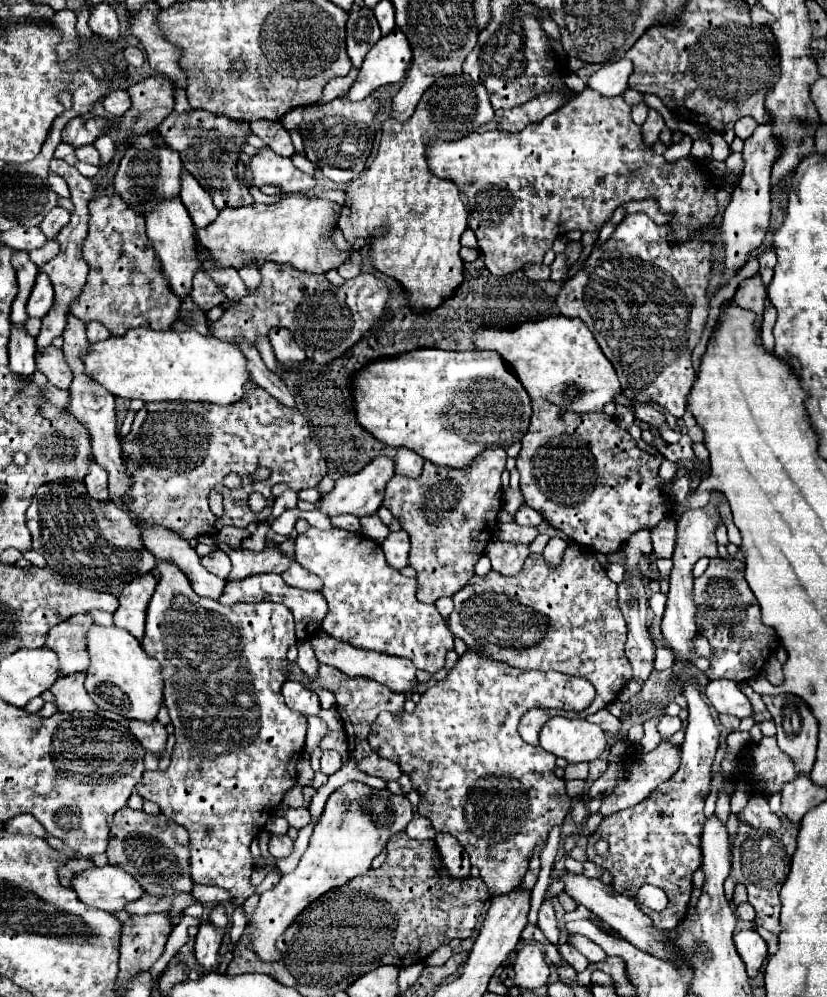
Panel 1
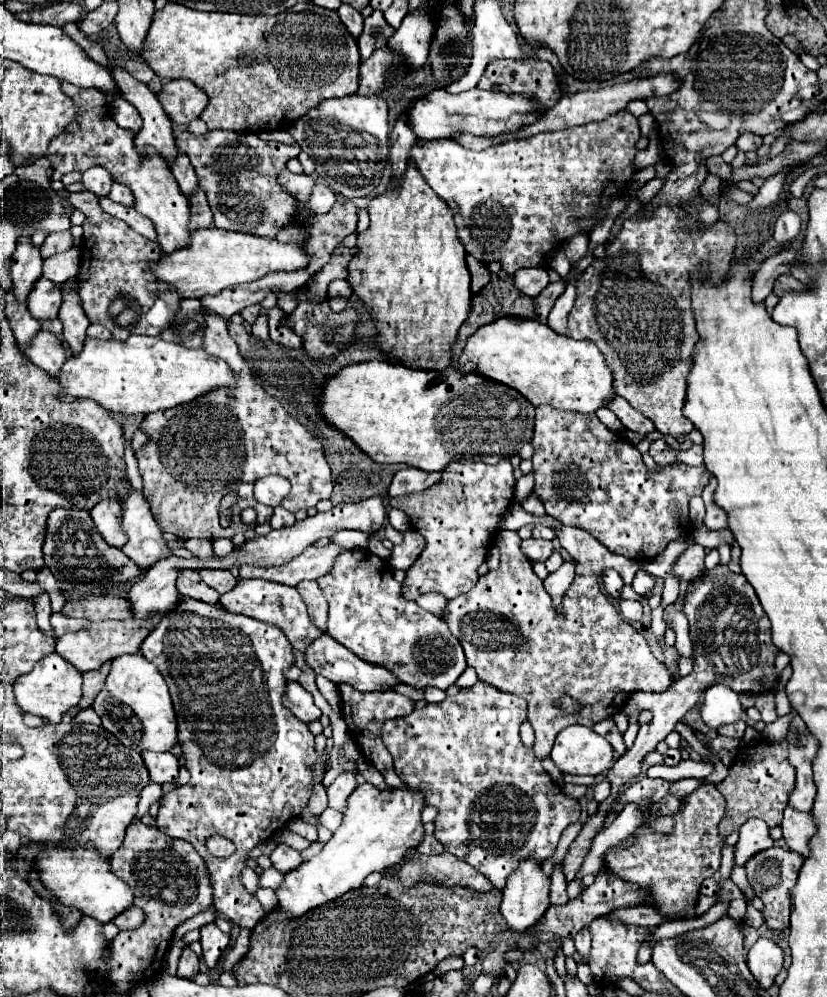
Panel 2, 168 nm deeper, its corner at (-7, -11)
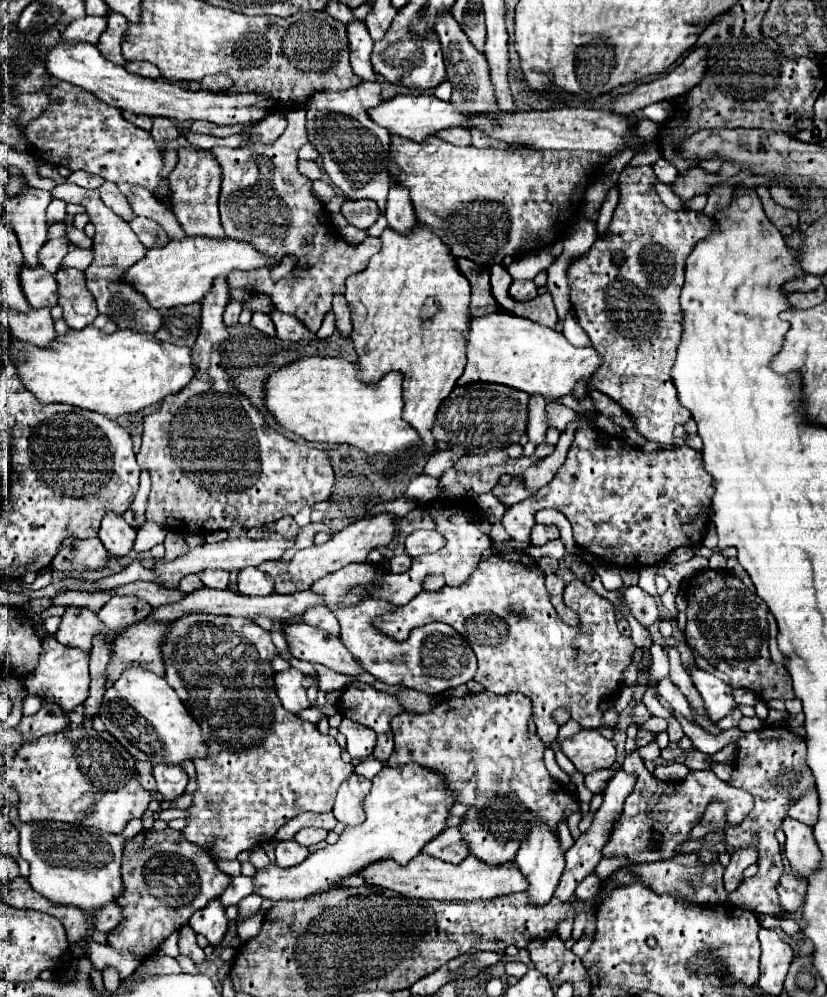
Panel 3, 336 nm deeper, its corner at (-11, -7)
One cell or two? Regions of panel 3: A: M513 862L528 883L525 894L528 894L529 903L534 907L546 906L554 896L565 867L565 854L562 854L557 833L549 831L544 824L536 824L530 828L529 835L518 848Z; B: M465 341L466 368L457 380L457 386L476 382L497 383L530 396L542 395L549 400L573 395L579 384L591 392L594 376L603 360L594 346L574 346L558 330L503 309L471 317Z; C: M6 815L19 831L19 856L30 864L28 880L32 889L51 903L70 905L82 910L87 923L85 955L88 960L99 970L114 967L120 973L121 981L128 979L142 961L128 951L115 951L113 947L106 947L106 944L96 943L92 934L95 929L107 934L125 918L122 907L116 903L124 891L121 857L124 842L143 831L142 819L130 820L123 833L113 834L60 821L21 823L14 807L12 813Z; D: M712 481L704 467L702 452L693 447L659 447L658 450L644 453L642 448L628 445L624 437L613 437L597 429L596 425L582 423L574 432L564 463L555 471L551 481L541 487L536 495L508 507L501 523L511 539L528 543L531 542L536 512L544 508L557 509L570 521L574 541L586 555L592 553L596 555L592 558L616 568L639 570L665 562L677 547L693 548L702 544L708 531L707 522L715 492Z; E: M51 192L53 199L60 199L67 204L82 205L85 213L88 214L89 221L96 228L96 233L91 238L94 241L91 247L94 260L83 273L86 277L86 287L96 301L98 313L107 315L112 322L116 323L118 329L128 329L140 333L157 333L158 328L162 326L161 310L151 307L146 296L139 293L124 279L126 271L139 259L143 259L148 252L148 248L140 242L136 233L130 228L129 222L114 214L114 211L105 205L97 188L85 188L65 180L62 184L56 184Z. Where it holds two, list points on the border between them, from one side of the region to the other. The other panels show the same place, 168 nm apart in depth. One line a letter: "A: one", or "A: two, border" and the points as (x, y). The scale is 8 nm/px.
A: one
B: one
C: two, border (115, 902), (107, 902), (93, 914), (93, 926), (95, 928)
D: one
E: one

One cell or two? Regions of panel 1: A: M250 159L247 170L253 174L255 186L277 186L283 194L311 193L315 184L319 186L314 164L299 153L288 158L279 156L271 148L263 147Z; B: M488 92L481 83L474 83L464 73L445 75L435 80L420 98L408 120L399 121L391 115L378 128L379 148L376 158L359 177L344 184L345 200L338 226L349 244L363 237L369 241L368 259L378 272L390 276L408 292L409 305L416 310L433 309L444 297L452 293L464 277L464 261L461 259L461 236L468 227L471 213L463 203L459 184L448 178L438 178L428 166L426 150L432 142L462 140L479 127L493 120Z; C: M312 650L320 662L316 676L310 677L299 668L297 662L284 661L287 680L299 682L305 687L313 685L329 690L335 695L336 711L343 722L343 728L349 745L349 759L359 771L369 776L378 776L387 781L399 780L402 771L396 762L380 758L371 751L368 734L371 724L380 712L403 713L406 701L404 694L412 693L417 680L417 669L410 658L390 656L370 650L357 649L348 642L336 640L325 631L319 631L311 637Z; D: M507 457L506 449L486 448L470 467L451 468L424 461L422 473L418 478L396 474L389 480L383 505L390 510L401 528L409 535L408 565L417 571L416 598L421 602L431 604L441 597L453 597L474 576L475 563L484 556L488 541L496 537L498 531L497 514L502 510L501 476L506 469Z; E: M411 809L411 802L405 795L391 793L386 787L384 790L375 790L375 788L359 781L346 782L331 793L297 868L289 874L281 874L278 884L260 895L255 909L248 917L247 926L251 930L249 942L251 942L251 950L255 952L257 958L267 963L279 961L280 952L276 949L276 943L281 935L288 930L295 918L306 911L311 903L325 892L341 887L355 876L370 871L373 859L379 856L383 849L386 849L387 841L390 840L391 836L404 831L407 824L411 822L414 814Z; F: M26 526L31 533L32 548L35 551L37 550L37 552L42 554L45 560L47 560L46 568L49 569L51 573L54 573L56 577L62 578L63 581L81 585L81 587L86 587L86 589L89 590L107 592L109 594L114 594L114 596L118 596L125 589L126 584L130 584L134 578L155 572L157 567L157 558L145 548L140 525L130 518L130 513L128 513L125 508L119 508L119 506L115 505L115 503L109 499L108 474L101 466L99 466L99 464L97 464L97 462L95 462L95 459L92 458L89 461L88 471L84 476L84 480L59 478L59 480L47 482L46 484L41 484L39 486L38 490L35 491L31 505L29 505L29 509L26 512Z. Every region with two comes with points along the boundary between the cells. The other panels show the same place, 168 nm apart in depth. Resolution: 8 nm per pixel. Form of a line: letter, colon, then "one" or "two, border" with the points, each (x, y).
A: two, border (292, 158), (292, 162), (299, 169), (311, 176), (317, 176)
B: one
C: two, border (320, 664), (333, 665), (349, 675), (365, 675), (403, 694)
D: one
E: one
F: two, border (84, 480), (85, 490), (89, 495), (97, 499), (108, 499)

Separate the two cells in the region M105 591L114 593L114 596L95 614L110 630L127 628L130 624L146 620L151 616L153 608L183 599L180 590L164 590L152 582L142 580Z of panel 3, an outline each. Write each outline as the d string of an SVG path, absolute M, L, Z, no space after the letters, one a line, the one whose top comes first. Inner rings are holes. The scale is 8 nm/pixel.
M142 580L128 583L128 585L118 585L118 587L112 587L105 591L110 591L110 593L119 596L133 596L138 599L143 599L143 601L146 601L153 608L183 599L183 593L180 590L164 590L152 582L149 583Z
M114 594L95 614L103 625L116 630L146 620L151 616L151 611L153 607L143 599Z

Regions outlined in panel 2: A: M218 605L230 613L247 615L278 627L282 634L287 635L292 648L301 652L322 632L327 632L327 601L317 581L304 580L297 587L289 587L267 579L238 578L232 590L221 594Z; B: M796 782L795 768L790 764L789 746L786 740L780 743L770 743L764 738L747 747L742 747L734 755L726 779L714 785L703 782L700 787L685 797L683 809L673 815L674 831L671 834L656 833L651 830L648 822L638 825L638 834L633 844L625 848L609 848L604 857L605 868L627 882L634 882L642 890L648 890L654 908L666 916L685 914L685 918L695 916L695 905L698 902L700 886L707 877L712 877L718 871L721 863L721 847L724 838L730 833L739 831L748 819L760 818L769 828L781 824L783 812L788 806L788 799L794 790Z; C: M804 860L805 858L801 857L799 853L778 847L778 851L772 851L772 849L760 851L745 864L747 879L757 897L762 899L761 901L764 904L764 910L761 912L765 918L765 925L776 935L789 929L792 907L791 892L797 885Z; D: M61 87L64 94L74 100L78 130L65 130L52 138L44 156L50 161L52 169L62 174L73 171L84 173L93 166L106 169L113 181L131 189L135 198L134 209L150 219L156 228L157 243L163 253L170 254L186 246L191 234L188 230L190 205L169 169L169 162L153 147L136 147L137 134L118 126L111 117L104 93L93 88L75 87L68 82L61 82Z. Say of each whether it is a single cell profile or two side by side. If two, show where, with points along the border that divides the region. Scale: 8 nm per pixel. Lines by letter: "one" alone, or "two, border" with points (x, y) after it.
A: two, border (295, 587), (305, 605), (306, 614), (310, 621), (322, 631)
B: two, border (715, 785), (715, 789), (726, 804), (718, 823), (718, 832), (723, 839)
C: one
D: one

